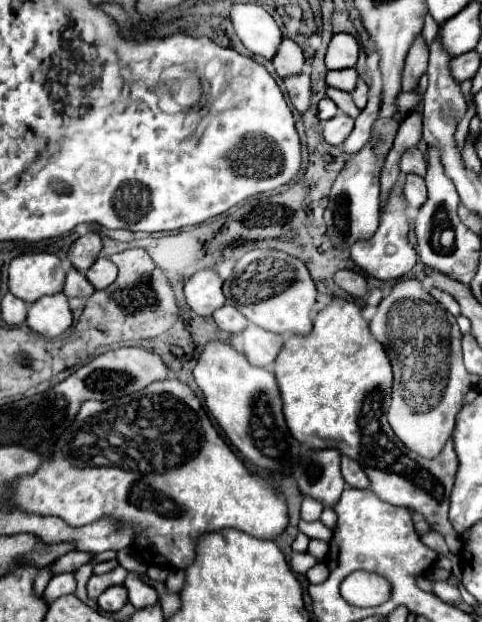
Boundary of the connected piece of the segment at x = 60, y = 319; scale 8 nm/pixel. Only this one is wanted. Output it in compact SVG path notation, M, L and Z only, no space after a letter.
M65 293L47 295L29 307L27 325L31 331L43 337L59 337L73 323L73 313Z

